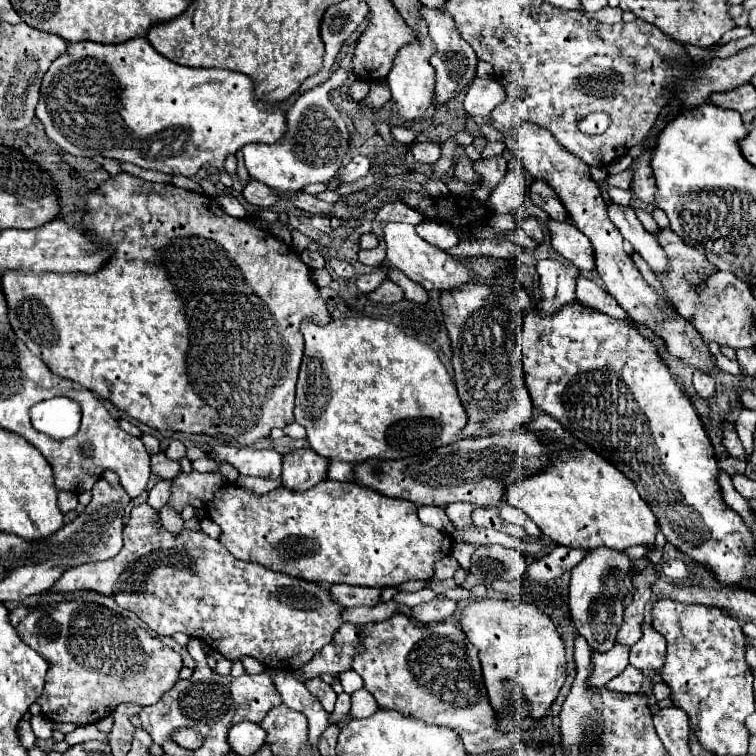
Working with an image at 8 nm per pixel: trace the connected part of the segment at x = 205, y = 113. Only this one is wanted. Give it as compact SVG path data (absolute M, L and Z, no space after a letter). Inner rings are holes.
M136 37L130 39L126 43L120 45L100 45L100 43L92 43L92 41L80 41L80 43L70 43L66 53L60 55L48 69L48 73L42 79L40 85L40 101L36 105L36 117L42 121L46 135L58 143L66 153L74 155L74 157L108 157L108 159L116 159L116 161L126 161L126 163L134 163L138 167L144 169L156 169L168 175L184 175L184 177L192 177L198 173L198 169L208 163L216 169L224 167L224 159L230 153L236 153L240 147L248 145L248 143L276 143L284 137L286 131L286 117L284 113L276 107L276 105L268 105L262 101L256 101L254 97L254 87L252 81L248 79L248 75L236 73L236 71L228 71L228 69L194 69L194 67L182 67L172 63L170 59L162 57L158 51L154 51L154 47L144 39L144 37Z

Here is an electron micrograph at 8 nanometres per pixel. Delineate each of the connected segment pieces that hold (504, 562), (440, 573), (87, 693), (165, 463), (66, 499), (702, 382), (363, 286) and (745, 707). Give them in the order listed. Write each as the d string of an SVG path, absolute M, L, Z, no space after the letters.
M484 545L478 547L472 555L470 573L484 585L490 585L496 579L516 581L526 571L526 559L508 547L502 545Z
M444 557L444 559L440 559L438 563L436 563L436 575L434 575L434 579L446 579L446 577L452 577L454 573L456 573L456 569L458 569L460 565L456 563L456 559L454 557Z
M58 601L44 607L16 607L10 623L20 639L48 663L42 695L36 699L52 723L96 723L120 703L152 705L178 681L182 657L150 637L136 621L94 601Z
M158 453L152 457L152 473L160 479L172 479L180 473L180 463L170 461L164 453Z
M60 491L58 493L58 507L60 507L60 511L66 515L68 511L74 511L76 509L76 505L78 505L78 499L76 499L76 495L72 495L72 493L68 493L68 491Z
M694 371L692 383L694 383L694 387L696 387L700 397L704 397L704 399L714 397L714 379L710 375L706 375L702 371Z
M376 269L374 273L368 273L368 275L362 275L362 277L358 277L358 281L356 281L356 285L358 285L358 289L362 291L362 293L372 293L384 279L386 279L386 271L388 269Z
M664 599L664 601L658 601L658 603L654 605L652 625L654 625L656 631L660 631L660 633L668 639L668 655L666 655L666 661L664 661L664 665L662 665L662 669L660 669L658 673L660 673L662 681L664 681L664 683L670 687L670 691L672 691L672 693L670 693L670 699L672 699L674 707L682 709L682 711L688 715L690 729L692 729L692 733L698 737L700 745L702 745L706 751L714 753L714 755L746 755L746 751L748 751L748 729L744 727L744 719L746 719L750 713L754 713L754 691L752 691L752 669L750 669L750 665L748 665L746 659L744 659L744 653L746 653L746 637L744 637L744 633L742 633L740 623L738 623L736 619L732 619L728 613L724 613L722 609L718 609L718 607L708 607L708 605L684 605L684 603L676 603L676 601L666 601L666 599Z

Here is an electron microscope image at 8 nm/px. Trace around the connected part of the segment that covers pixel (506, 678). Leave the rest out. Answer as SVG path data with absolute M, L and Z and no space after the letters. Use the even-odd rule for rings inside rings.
M476 599L460 615L462 631L478 647L484 683L502 731L518 731L522 721L542 717L566 677L566 651L552 619L532 603L516 599Z

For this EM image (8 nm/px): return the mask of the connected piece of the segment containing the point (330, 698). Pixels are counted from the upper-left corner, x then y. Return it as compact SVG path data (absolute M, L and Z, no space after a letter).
M316 677L316 679L308 681L306 687L308 687L308 691L322 703L322 707L324 707L328 713L334 709L336 693L334 693L334 689L332 689L328 683L324 683L320 677Z

